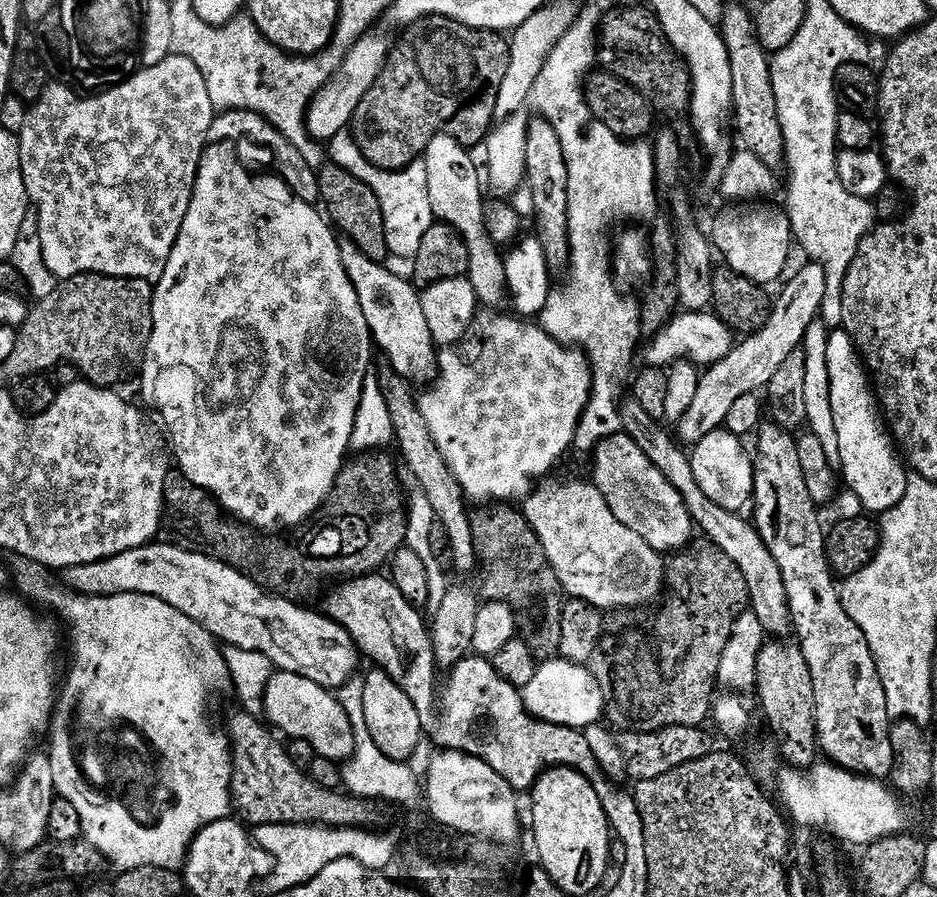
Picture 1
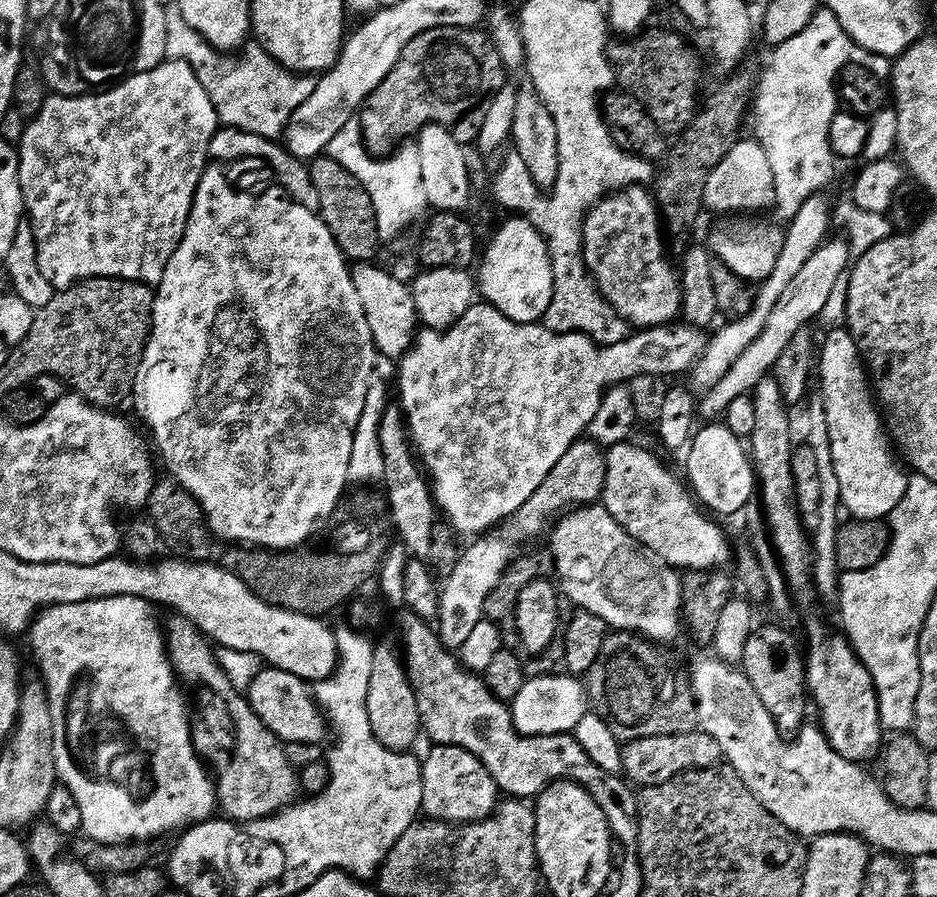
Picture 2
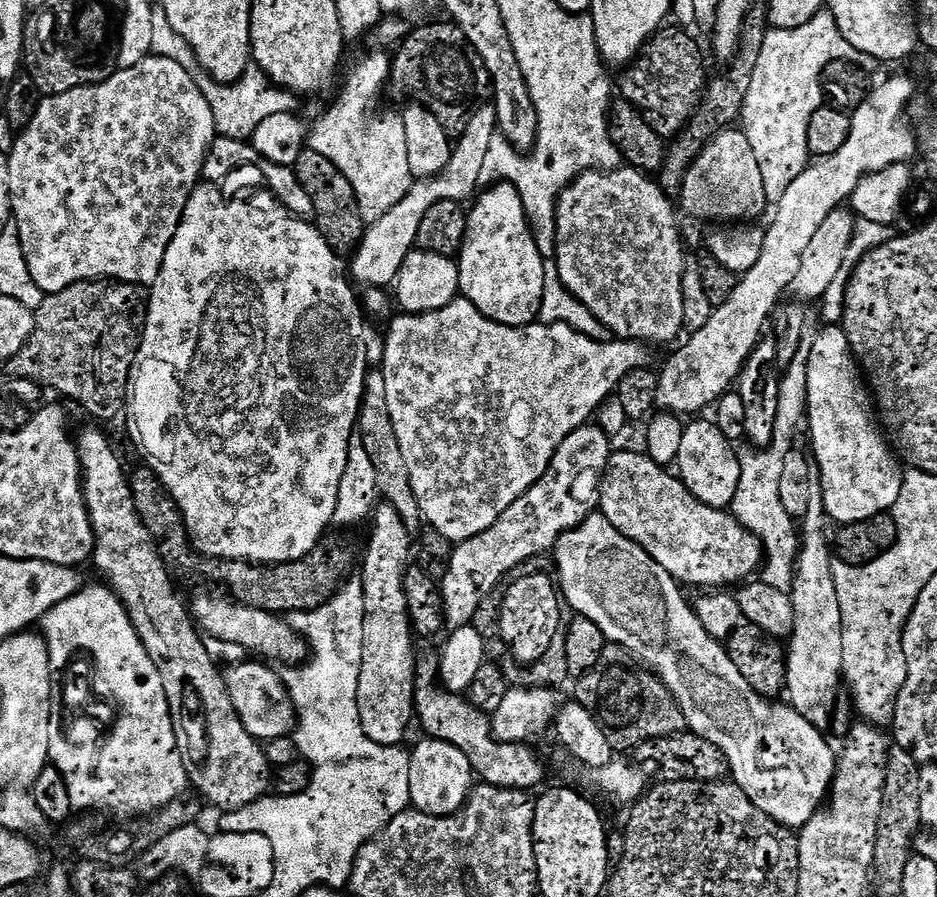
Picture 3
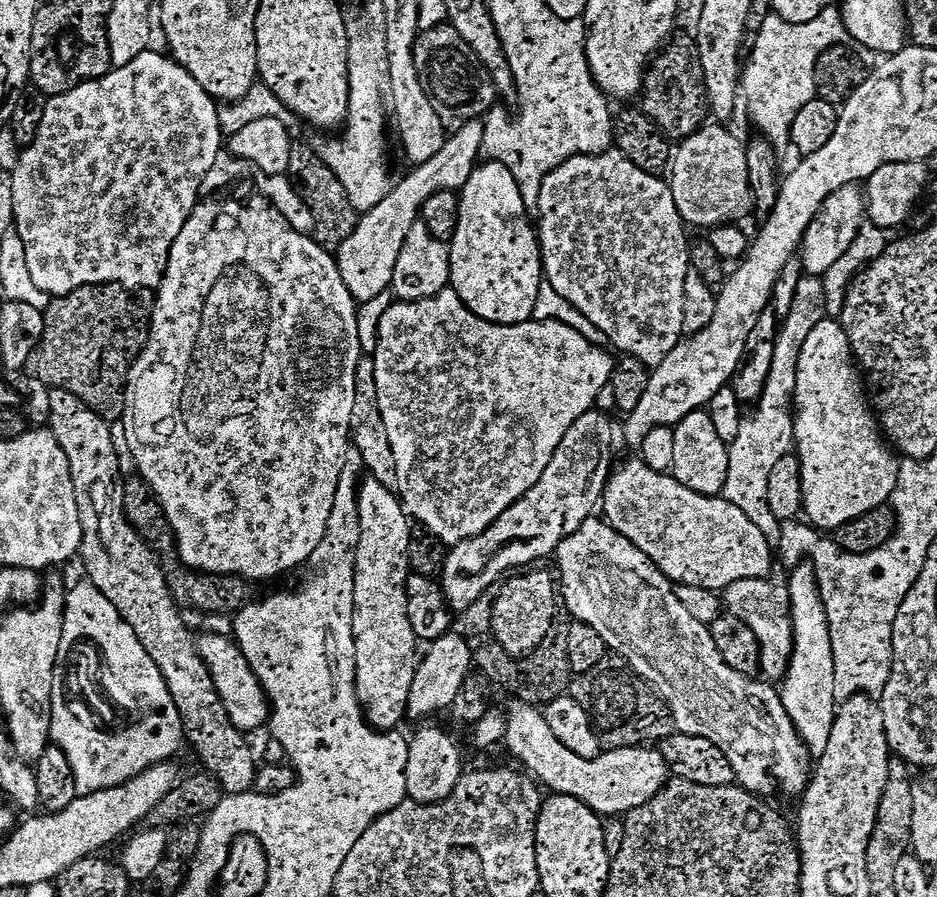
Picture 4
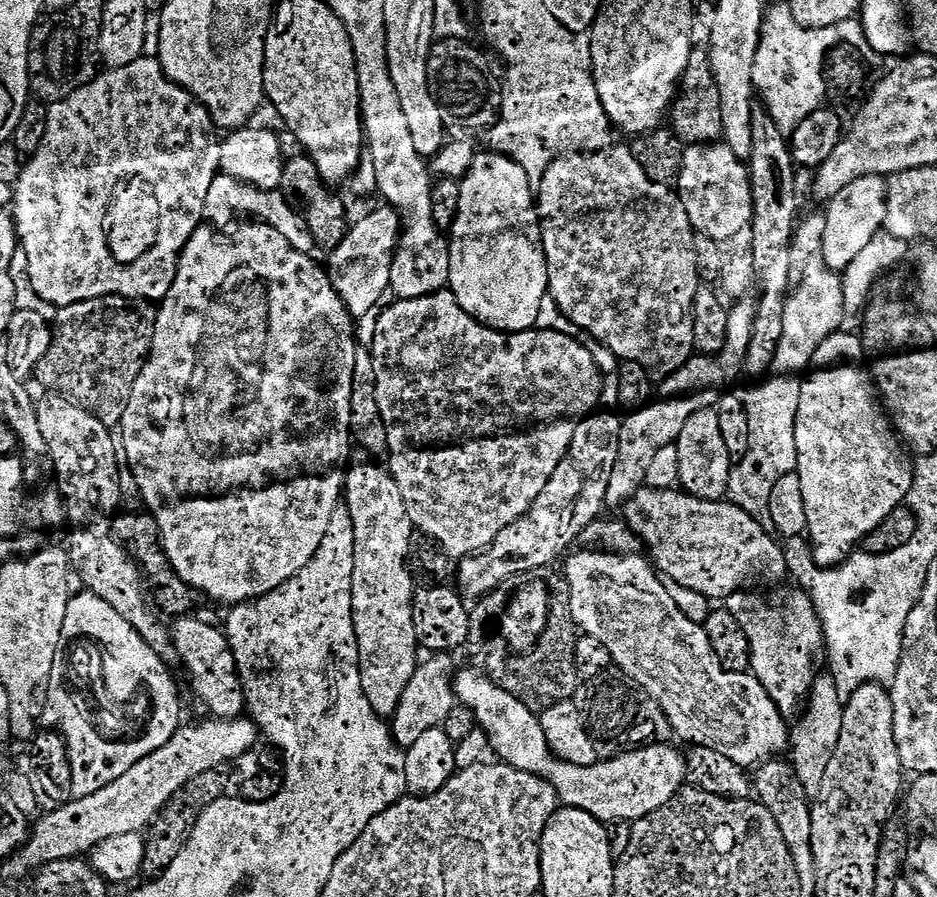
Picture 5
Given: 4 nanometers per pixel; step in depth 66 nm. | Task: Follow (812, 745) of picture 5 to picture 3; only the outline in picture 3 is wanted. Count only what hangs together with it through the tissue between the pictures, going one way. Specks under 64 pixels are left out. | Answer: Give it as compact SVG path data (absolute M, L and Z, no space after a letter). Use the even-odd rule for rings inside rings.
M826 524L816 540L799 551L790 582L790 598L795 614L793 632L786 650L785 691L789 705L818 729L827 729L842 685L842 614L835 584L832 541L835 529Z

